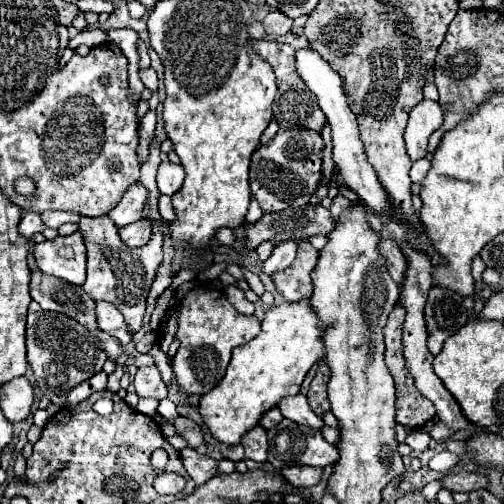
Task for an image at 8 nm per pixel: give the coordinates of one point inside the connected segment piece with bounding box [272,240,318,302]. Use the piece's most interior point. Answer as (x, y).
(294, 283)

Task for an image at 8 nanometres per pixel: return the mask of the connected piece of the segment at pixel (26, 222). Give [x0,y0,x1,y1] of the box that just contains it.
[20,212,46,238]

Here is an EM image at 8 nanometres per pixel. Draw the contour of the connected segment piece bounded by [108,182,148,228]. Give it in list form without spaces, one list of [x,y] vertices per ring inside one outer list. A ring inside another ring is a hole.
[[[138,182],[132,184],[132,188],[128,188],[128,192],[124,194],[124,198],[108,212],[108,216],[112,218],[112,222],[122,228],[126,224],[132,224],[134,220],[142,218],[142,206],[144,206],[144,198],[146,198],[146,190],[144,186],[140,186]]]

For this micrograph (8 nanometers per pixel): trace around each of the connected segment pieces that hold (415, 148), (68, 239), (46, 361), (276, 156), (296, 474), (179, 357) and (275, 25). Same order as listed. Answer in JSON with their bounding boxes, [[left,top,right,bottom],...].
[[404,100,444,160],[34,232,86,286],[26,310,108,406],[250,130,322,212],[282,466,322,490],[172,288,260,396],[262,10,294,36]]

